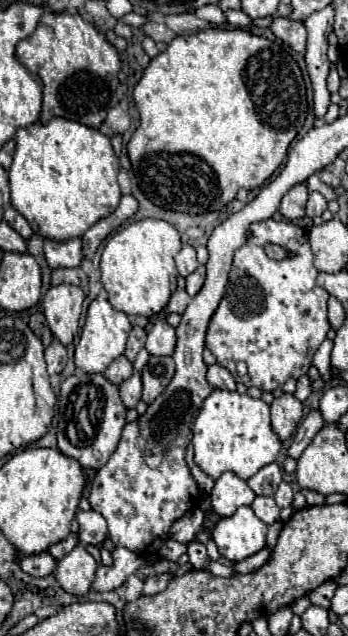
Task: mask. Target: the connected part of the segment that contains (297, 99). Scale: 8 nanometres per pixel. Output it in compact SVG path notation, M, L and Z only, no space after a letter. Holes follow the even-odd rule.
M219 26L201 30L201 32L195 32L195 34L183 34L183 36L173 38L173 42L167 46L167 50L161 52L159 56L155 56L151 60L151 64L147 66L143 78L139 80L139 84L133 90L133 100L135 100L135 106L139 110L141 124L139 124L139 128L135 130L135 134L131 136L131 140L127 144L127 154L129 154L129 160L131 160L133 172L137 176L137 182L141 186L141 190L145 192L145 196L153 204L157 204L161 208L167 208L167 210L189 212L189 214L205 214L205 212L221 210L225 204L229 204L237 196L237 192L241 188L253 190L253 188L263 186L271 178L271 174L287 158L289 144L295 140L295 136L303 128L305 118L307 118L307 110L309 110L307 98L305 98L303 74L301 74L297 62L293 60L293 56L289 54L287 46L283 46L281 42L271 42L263 36L251 34L249 30L243 30L243 28L219 28ZM207 166L211 168L215 180L207 180Z

